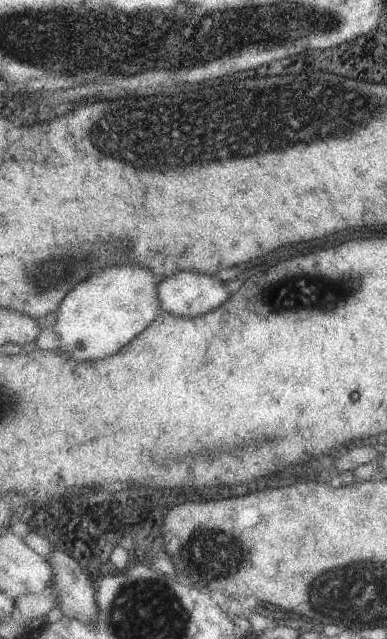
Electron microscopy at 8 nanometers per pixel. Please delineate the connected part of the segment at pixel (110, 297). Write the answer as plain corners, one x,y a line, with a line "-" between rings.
113,265
109,269
99,269
97,273
93,273
89,281
83,281
81,285
77,285
77,289
73,289
73,293
69,293
69,297
65,297
65,301
57,311
57,319
52,330
59,340
58,349
65,355
73,355
73,359
81,359
81,361
105,359
109,355
119,353
160,316
158,280
149,269
139,265

